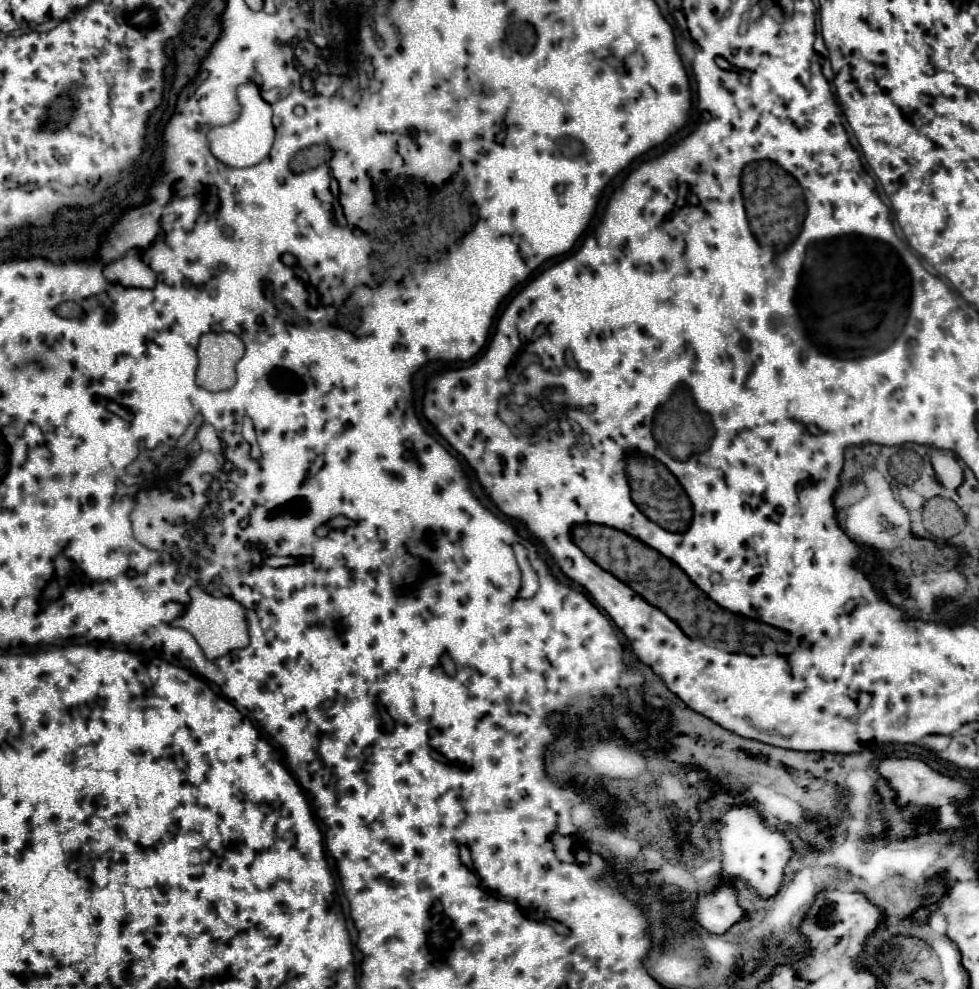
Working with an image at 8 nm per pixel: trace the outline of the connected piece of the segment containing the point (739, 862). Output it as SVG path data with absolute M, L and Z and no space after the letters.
M732 807L726 815L722 815L720 823L722 827L716 835L724 855L722 875L726 879L744 879L760 895L774 895L780 887L780 879L784 877L784 867L792 855L790 841L782 833L768 829L758 813L750 807Z

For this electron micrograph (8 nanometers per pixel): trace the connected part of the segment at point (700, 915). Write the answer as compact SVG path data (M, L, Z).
M720 887L710 895L700 895L694 909L694 917L700 925L712 933L724 933L732 923L742 919L742 909L736 903L732 887Z

